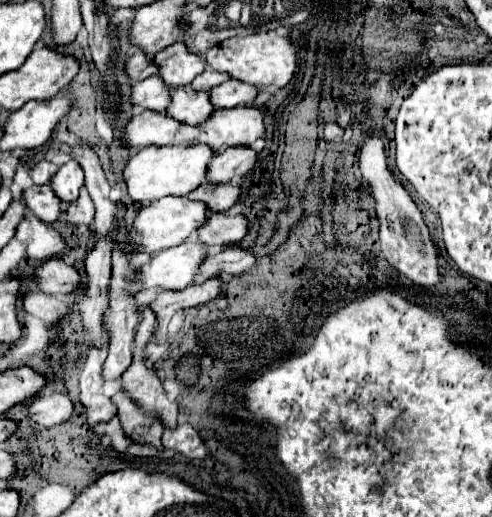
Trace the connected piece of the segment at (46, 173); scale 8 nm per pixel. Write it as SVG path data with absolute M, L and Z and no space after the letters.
M38 162L32 170L30 170L30 178L34 184L50 184L52 176L58 172L58 166L52 162Z

